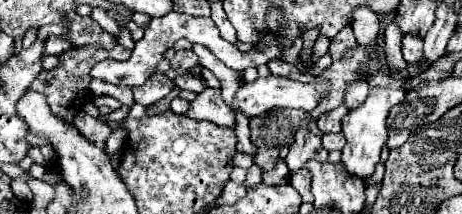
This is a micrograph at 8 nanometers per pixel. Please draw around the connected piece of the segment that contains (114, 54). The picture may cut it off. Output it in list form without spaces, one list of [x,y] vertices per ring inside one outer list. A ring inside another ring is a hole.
[[[93,44],[93,46],[83,46],[83,48],[69,48],[69,50],[61,52],[61,54],[57,54],[57,58],[59,58],[59,66],[57,66],[57,68],[53,68],[53,70],[41,70],[41,72],[37,74],[37,78],[33,80],[33,84],[29,86],[29,90],[45,94],[45,96],[47,96],[47,104],[51,106],[51,112],[53,112],[57,118],[65,120],[67,124],[73,124],[75,114],[81,112],[81,108],[83,108],[85,102],[87,102],[89,82],[91,82],[91,78],[89,78],[91,68],[93,68],[97,62],[105,60],[105,58],[127,60],[129,56],[131,56],[131,52],[125,50],[123,46],[115,46],[113,50],[105,50],[105,48],[97,46],[97,44]]]

